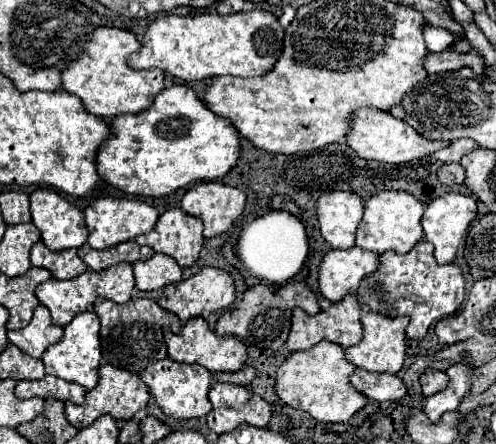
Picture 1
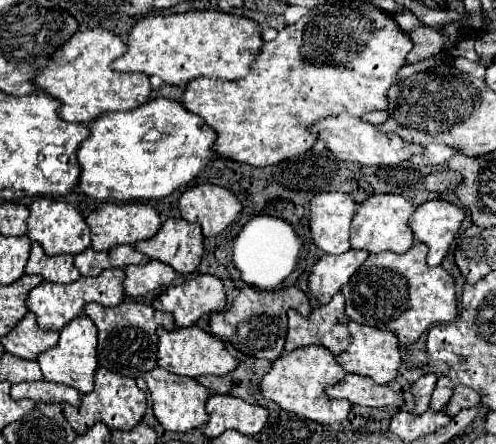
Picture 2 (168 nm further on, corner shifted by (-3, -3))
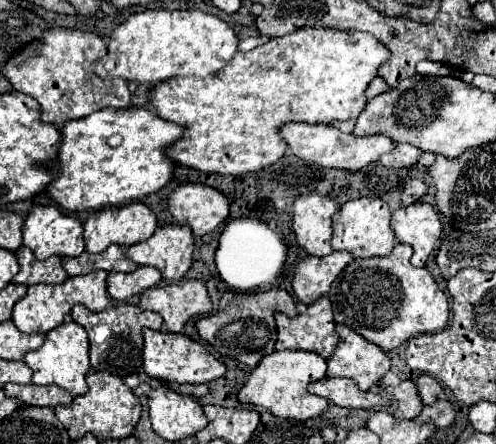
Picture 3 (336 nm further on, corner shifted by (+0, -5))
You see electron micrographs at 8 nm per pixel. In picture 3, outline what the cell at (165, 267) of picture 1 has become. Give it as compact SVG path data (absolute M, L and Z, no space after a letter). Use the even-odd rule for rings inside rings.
M137 267L133 273L109 273L107 293L115 301L127 301L133 295L141 295L145 289L155 287L159 281L159 269L151 267Z

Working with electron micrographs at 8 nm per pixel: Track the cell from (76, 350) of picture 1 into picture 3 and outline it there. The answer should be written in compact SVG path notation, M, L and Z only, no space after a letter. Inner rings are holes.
M67 321L55 329L51 329L45 335L45 343L35 349L29 351L25 355L25 363L33 369L33 383L37 385L57 385L67 389L73 397L87 393L87 383L85 383L85 375L89 371L89 343L81 343L87 339L87 333L81 325L77 325L75 321Z

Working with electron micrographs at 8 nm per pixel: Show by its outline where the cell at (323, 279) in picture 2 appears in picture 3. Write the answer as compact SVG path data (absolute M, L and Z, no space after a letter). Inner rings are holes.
M333 251L325 257L305 257L297 263L293 273L293 293L295 297L309 305L321 295L329 293L335 277L353 261L353 255L347 251Z

